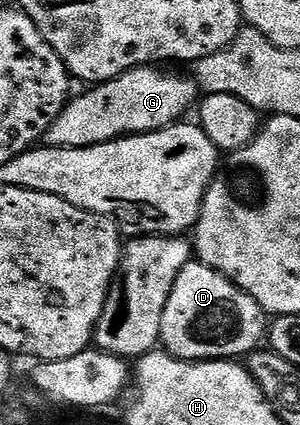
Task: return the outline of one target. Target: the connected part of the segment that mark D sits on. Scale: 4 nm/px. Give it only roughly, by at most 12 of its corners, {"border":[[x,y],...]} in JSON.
{"border":[[188,264],[162,314],[179,360],[244,358],[266,313],[210,266]]}

